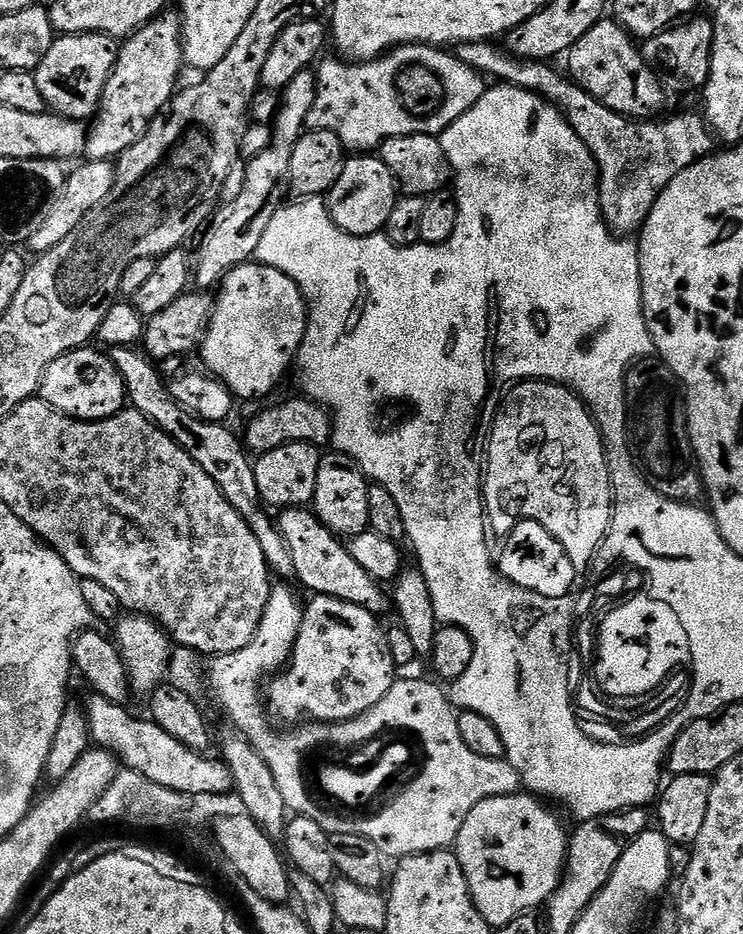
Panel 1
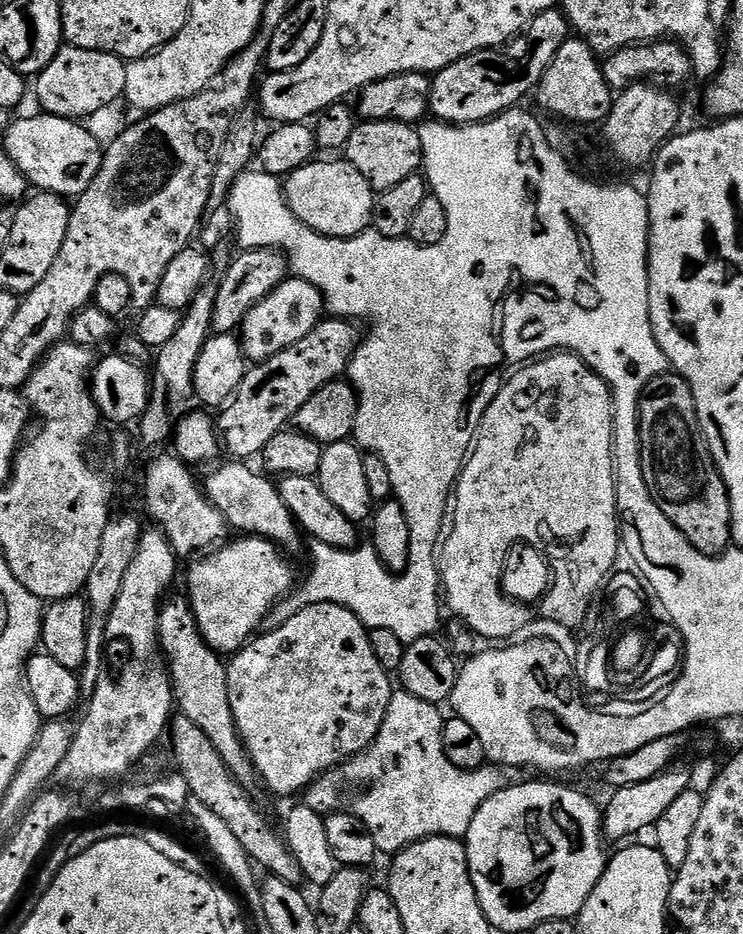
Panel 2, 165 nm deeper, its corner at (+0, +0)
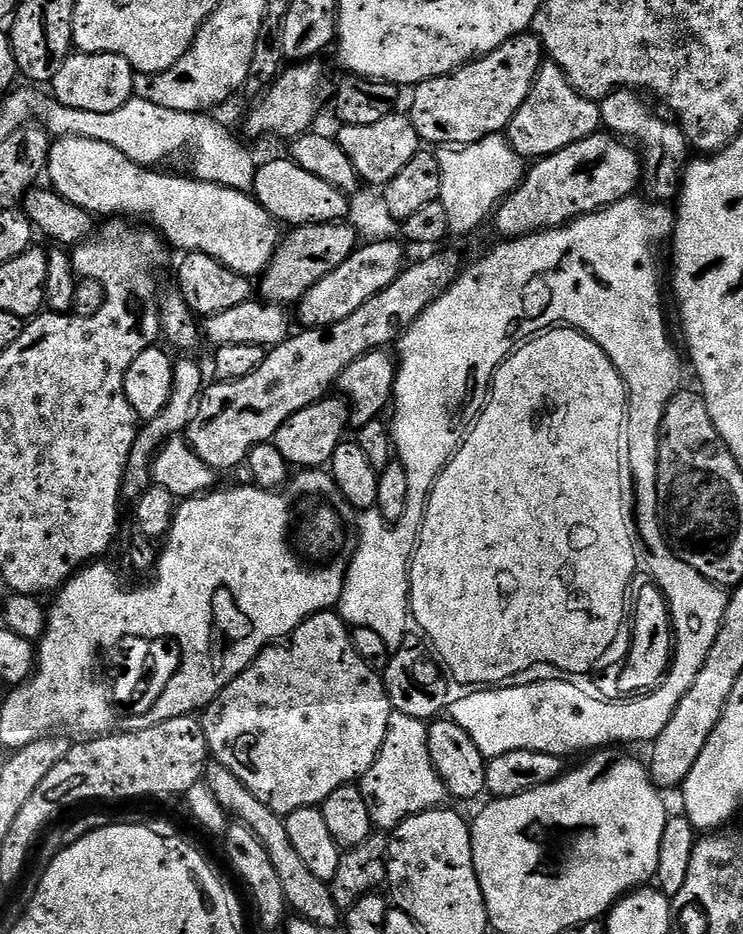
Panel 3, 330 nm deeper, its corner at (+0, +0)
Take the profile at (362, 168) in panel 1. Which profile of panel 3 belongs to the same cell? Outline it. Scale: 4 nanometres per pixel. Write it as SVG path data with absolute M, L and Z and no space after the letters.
M291 158L272 160L269 164L261 163L256 169L256 181L252 187L255 200L258 201L272 219L285 220L288 226L302 224L335 224L349 215L349 197L330 182L310 174Z

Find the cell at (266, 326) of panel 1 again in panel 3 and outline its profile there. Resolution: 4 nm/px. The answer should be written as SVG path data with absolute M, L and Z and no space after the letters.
M396 238L377 244L365 243L363 246L357 247L352 256L346 258L346 262L342 262L342 266L338 266L338 270L330 270L330 274L326 274L326 278L322 278L322 282L314 282L314 286L310 286L310 290L306 290L306 294L301 298L299 304L295 305L294 312L298 320L298 315L300 315L301 325L304 328L321 328L322 326L334 326L334 322L342 322L342 318L350 318L350 314L354 314L354 310L358 310L358 306L362 306L362 302L366 302L374 294L386 290L386 286L393 284L404 271L406 259L404 260L403 247L405 248L405 245Z

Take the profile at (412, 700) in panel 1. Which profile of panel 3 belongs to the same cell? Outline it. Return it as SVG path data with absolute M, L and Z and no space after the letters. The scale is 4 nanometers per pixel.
M394 710L383 749L358 787L363 791L373 825L384 832L392 831L406 817L441 807L448 795L430 758L427 723Z

